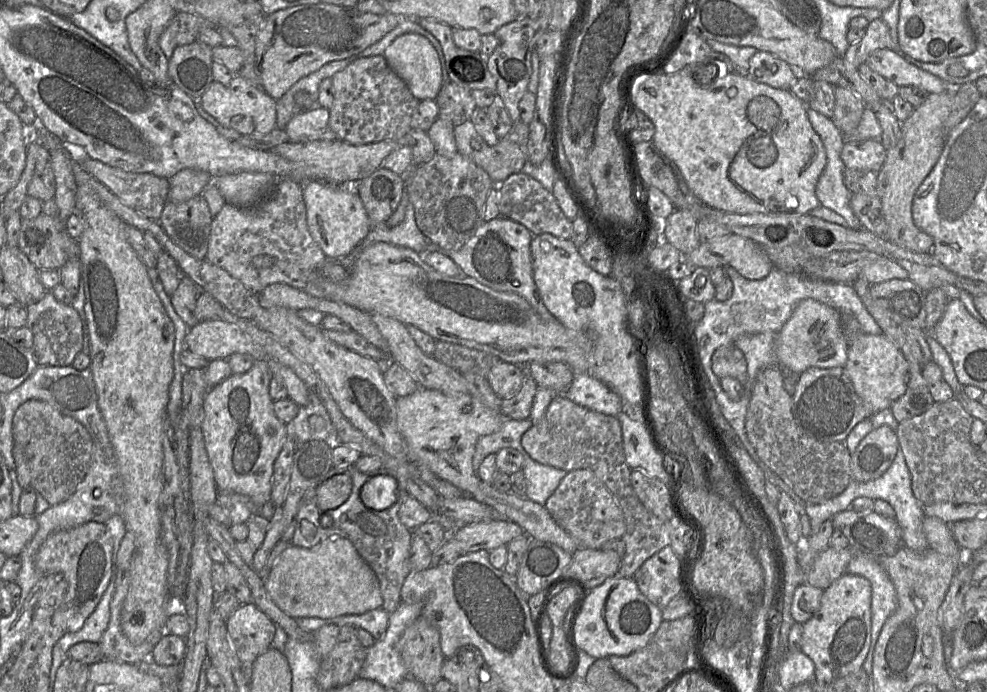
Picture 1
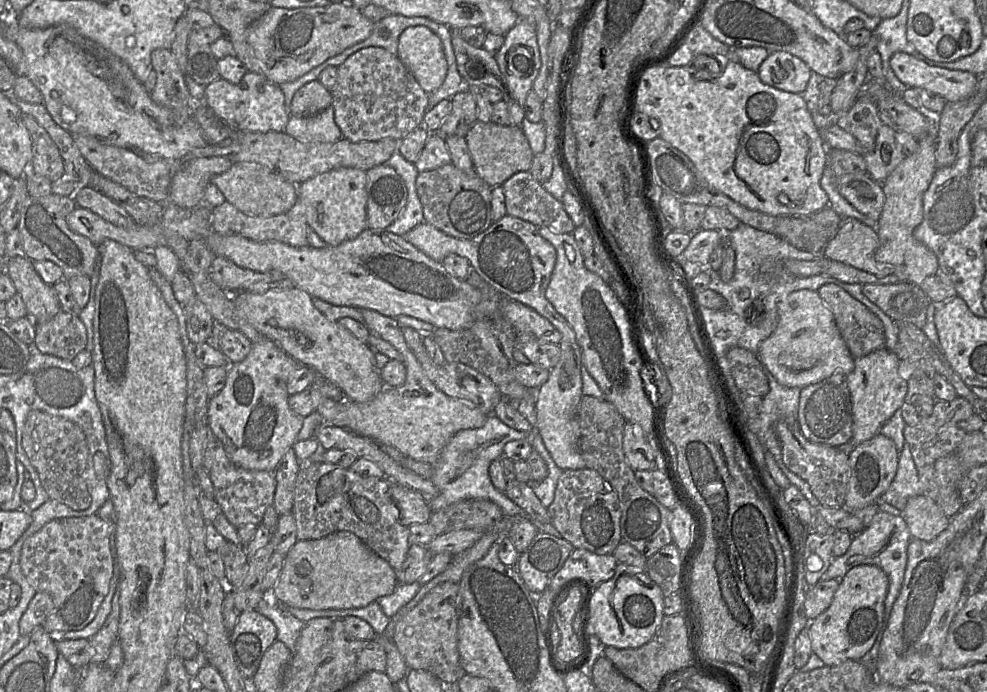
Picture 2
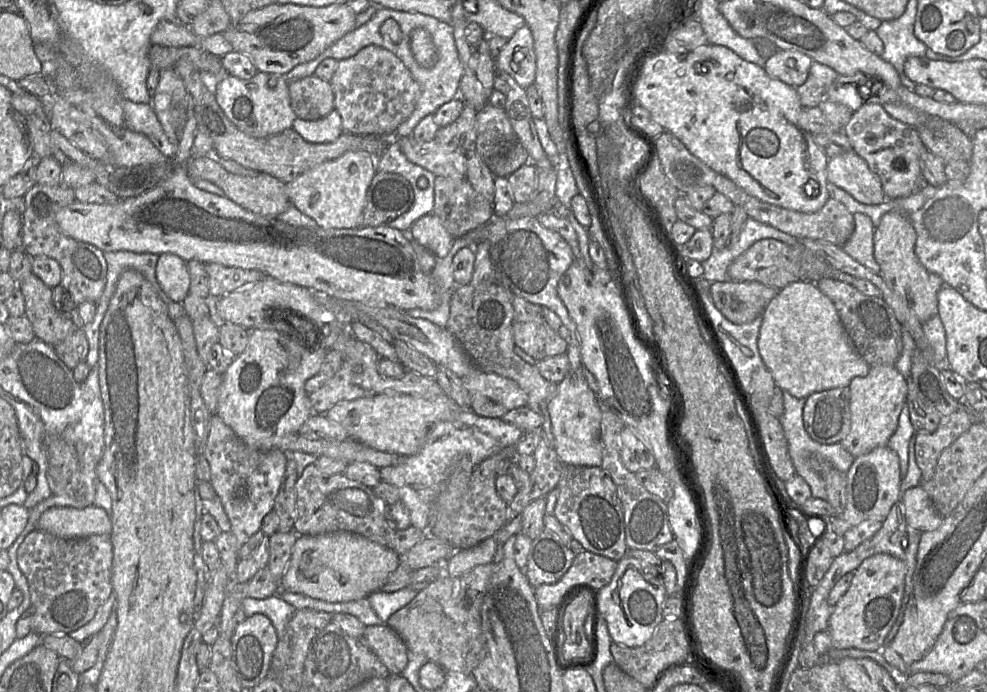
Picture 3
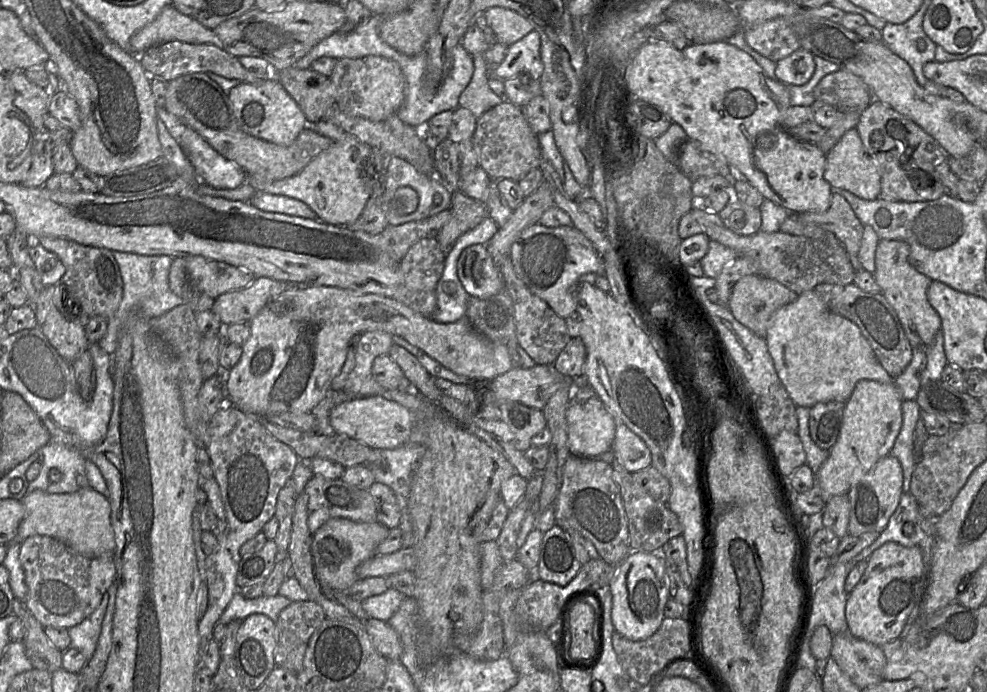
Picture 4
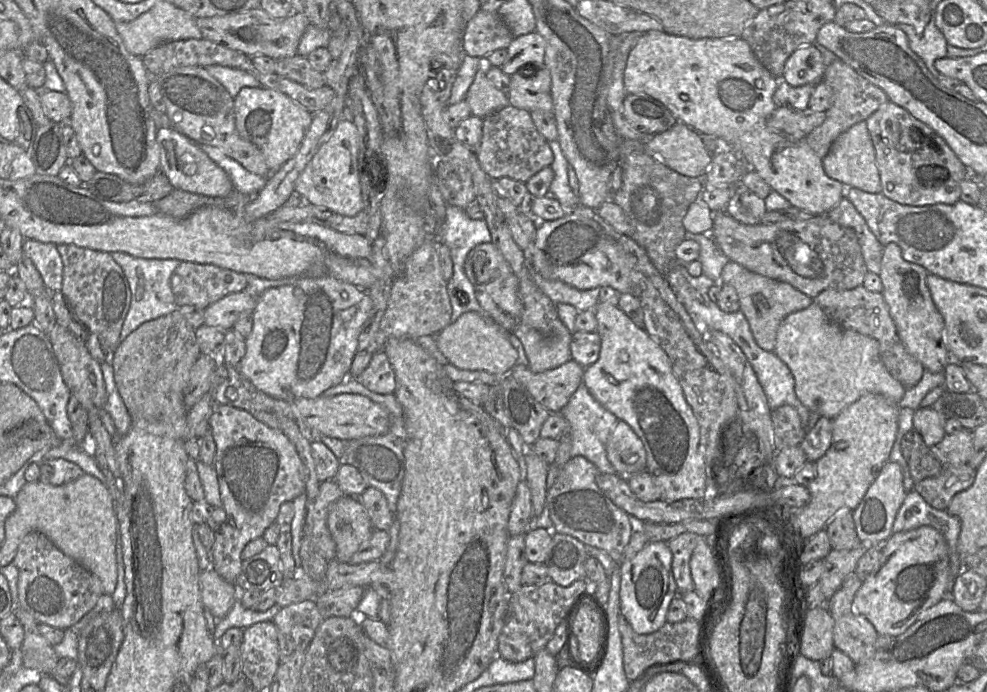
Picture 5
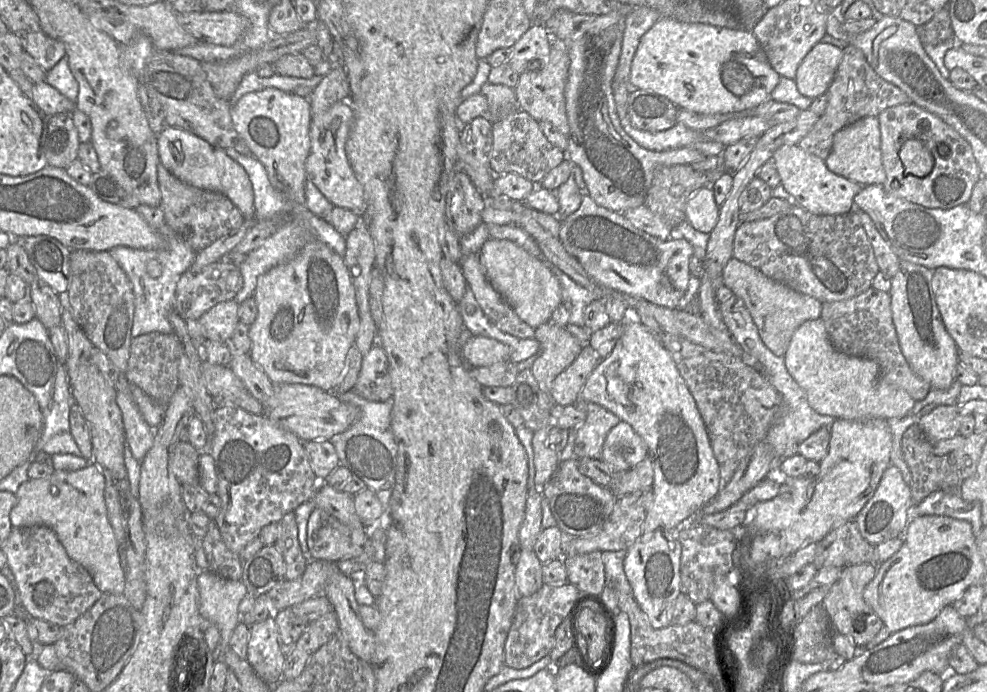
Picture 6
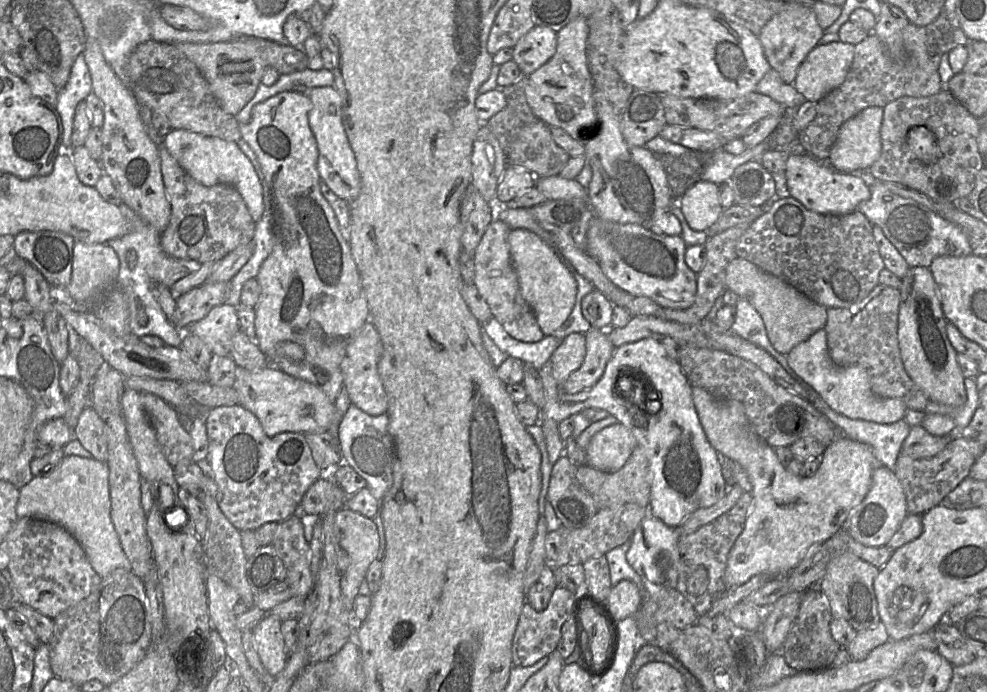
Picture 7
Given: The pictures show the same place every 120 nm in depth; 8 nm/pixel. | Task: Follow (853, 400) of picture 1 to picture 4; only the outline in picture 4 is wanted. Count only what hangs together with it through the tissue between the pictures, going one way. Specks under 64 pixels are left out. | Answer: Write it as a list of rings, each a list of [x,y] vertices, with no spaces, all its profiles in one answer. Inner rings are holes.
[[[819,402],[810,408],[809,430],[815,444],[825,450],[835,445],[842,425],[845,403]]]

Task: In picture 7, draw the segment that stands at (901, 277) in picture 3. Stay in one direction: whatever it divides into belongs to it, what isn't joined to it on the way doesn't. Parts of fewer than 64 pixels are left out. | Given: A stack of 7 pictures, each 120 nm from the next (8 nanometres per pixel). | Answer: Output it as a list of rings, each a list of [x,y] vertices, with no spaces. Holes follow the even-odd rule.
[[[910,267],[899,289],[898,342],[903,366],[909,377],[929,400],[960,407],[967,394],[965,377],[957,362],[957,352],[947,333],[938,286],[928,267]]]

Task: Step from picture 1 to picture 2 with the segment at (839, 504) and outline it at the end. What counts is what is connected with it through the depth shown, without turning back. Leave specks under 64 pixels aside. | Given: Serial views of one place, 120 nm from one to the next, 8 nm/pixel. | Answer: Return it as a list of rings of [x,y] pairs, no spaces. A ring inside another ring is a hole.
[[[904,443],[899,454],[898,468],[896,475],[885,493],[883,493],[876,504],[888,503],[897,508],[901,513],[904,511],[910,497],[920,495],[921,487],[918,472],[909,448]]]

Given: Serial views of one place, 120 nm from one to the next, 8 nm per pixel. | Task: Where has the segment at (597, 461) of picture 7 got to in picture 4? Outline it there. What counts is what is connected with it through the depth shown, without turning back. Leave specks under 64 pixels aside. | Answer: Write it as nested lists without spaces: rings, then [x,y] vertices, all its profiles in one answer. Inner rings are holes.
[[[624,423],[616,426],[612,445],[614,458],[630,473],[651,466],[651,453],[645,442]]]

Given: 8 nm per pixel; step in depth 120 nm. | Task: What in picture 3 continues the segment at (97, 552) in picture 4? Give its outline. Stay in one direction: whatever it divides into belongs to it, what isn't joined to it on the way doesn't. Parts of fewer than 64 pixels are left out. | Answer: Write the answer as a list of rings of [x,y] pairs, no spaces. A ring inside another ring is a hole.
[[[98,506],[82,509],[52,507],[40,517],[37,529],[65,539],[79,539],[90,535],[111,535],[111,517]]]

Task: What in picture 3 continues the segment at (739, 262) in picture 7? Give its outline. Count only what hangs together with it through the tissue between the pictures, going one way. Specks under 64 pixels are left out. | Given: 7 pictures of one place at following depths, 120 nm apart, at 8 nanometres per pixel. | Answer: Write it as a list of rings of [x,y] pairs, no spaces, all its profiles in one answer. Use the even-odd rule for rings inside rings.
[[[756,281],[714,282],[710,287],[716,308],[734,324],[754,321],[778,292],[776,288]]]

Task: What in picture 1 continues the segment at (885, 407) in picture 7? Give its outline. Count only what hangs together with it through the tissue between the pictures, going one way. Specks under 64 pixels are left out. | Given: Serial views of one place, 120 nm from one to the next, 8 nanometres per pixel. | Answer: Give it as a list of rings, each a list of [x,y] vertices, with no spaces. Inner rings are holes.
[[[808,298],[800,301],[776,335],[775,352],[783,370],[801,374],[811,367],[845,366],[848,360],[848,340],[843,332],[841,317],[838,310],[817,300]]]

